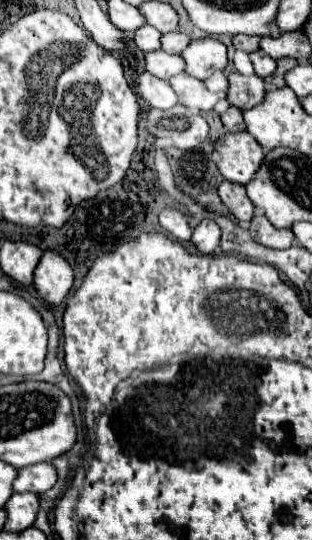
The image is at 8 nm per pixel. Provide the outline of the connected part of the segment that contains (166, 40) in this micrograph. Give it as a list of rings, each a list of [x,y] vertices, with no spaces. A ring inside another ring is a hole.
[[[169,32],[169,34],[163,34],[163,38],[161,38],[163,50],[169,54],[181,54],[189,46],[189,42],[191,42],[191,38],[181,32]]]

